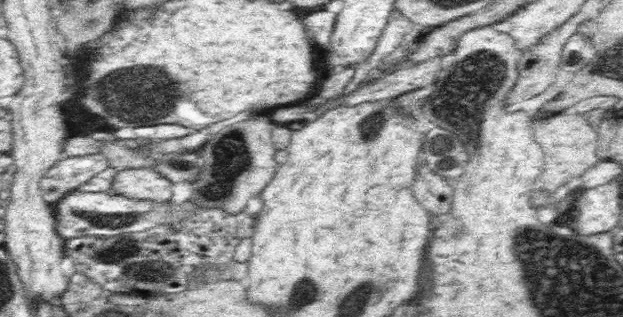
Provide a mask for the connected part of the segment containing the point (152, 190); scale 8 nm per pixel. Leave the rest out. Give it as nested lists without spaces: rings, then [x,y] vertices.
[[[150,167],[116,171],[110,189],[112,194],[122,194],[126,198],[155,201],[170,201],[172,191],[172,183]]]

